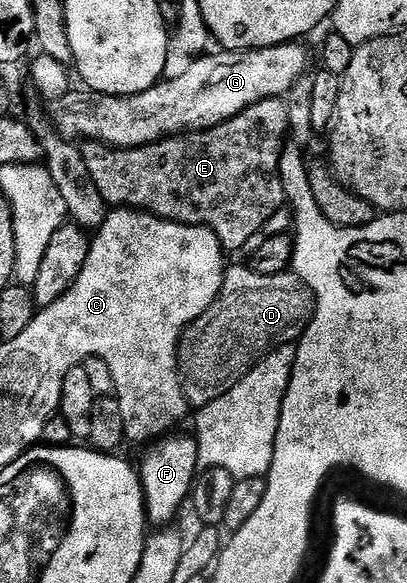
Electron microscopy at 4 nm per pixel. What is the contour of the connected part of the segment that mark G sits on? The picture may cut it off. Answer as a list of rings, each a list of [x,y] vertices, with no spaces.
[[[291,42],[275,48],[257,48],[251,52],[227,52],[217,50],[211,56],[202,56],[194,60],[179,76],[163,79],[148,90],[131,96],[109,96],[103,92],[72,90],[64,98],[49,101],[53,127],[67,138],[79,138],[83,141],[99,140],[109,148],[139,148],[145,144],[155,144],[167,136],[180,136],[187,132],[203,132],[206,128],[220,126],[220,122],[232,119],[261,100],[273,100],[285,97],[301,76],[307,75],[310,56],[306,53],[305,43]]]

